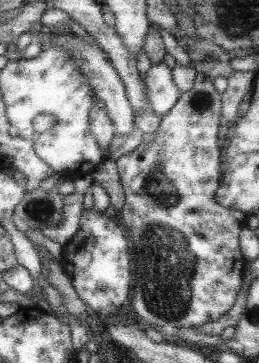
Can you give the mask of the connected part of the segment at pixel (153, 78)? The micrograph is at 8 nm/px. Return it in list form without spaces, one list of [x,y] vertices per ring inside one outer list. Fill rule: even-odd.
[[[155,64],[145,77],[145,92],[153,114],[164,116],[179,99],[180,91],[172,80],[172,69],[166,64]]]

